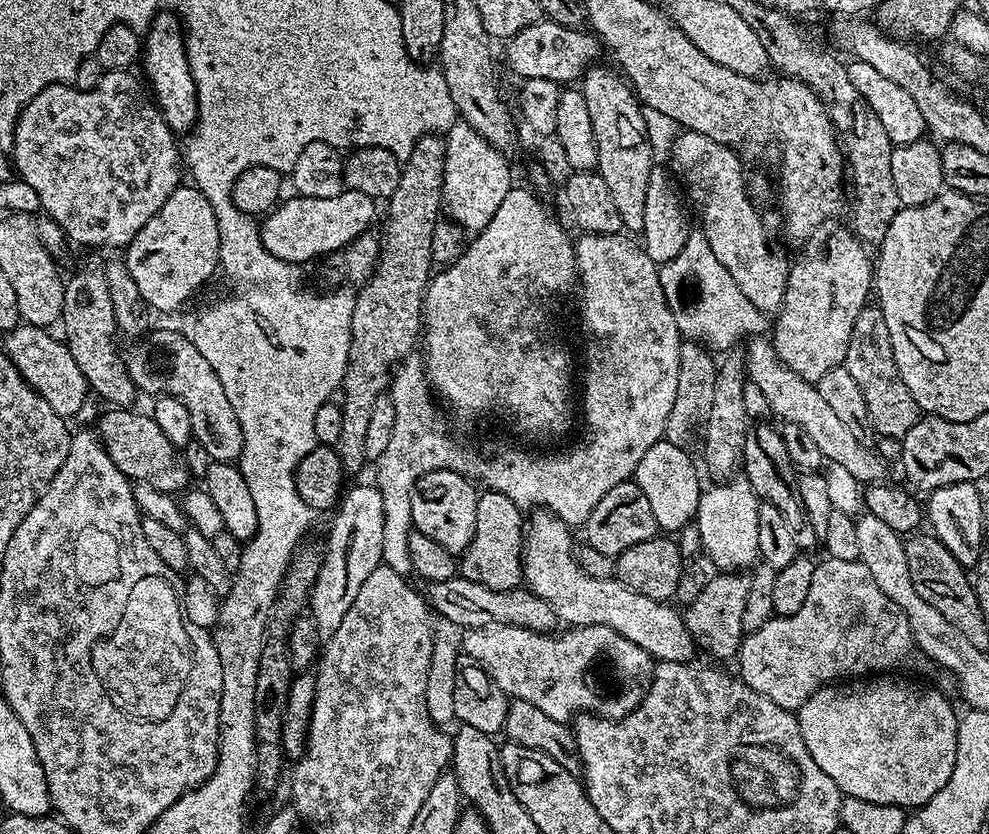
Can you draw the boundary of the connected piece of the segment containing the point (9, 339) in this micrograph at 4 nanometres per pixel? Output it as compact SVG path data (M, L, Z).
M19 323L11 332L3 337L3 351L14 362L14 366L22 374L22 378L46 402L50 402L54 414L65 418L75 418L82 404L90 399L90 389L82 370L78 370L78 362L74 362L74 354L70 354L68 345L63 339L52 337L47 328L39 328L33 324Z

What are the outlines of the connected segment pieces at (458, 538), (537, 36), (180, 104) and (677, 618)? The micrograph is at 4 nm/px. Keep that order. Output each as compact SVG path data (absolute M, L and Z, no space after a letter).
M452 469L432 471L430 474L424 475L412 492L411 518L413 529L426 534L428 538L434 538L451 553L457 556L463 555L464 551L469 548L469 544L473 542L474 530L478 526L478 490L477 487L476 489L474 487L476 486L467 475Z
M538 19L530 26L518 30L518 34L509 36L504 48L504 60L514 75L524 80L546 78L561 86L579 81L589 68L602 56L602 45L591 31L558 26L558 22Z
M171 11L160 13L153 18L152 25L147 28L142 40L143 64L143 79L154 97L156 107L164 115L164 121L170 126L170 130L177 134L191 132L196 127L196 111L198 110L196 87L188 65L188 55L184 49L182 24Z
M536 514L526 524L524 538L524 579L528 591L542 598L568 626L610 626L618 634L630 638L652 655L653 661L689 663L698 652L683 615L675 612L671 603L646 598L630 590L618 579L590 578L580 565L577 549L572 549L572 532L569 525L551 514Z

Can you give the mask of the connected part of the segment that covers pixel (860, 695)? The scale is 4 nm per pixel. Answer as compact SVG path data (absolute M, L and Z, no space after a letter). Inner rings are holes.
M880 674L875 678L860 678L855 682L837 682L819 688L810 699L798 710L800 729L802 730L802 742L806 742L806 750L810 750L810 758L822 766L822 771L829 778L834 778L834 782L840 787L841 793L845 797L853 796L862 798L866 802L875 804L893 804L905 810L915 810L921 804L930 802L946 782L950 782L950 774L954 774L954 762L956 761L956 751L958 750L958 712L952 709L952 704L936 688L923 688L920 684L911 684L908 680L895 680L895 675Z

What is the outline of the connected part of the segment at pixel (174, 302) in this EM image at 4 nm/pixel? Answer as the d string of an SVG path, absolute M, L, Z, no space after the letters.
M181 186L162 202L162 210L138 230L126 249L126 263L149 309L176 312L215 272L220 263L220 231L210 202L194 186Z

